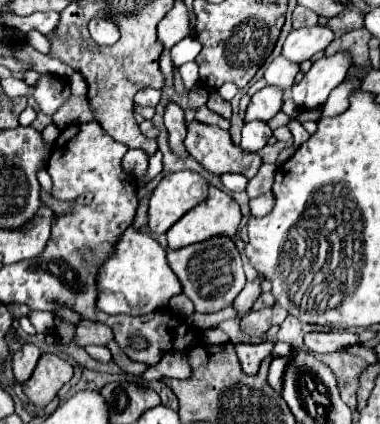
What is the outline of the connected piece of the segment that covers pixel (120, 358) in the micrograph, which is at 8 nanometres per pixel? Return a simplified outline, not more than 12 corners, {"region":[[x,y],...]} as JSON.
{"region":[[114,340],[106,344],[112,360],[126,374],[142,374],[148,366],[132,362]]}

